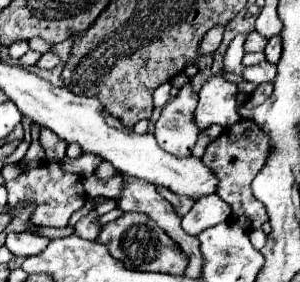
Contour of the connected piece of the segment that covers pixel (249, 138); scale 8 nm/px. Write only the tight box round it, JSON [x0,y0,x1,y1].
[202,119,268,231]

